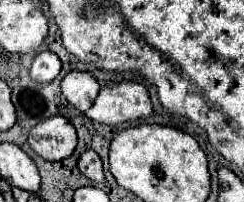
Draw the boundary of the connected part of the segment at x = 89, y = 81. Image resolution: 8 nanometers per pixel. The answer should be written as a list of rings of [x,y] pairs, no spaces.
[[[71,71],[61,81],[61,91],[67,97],[67,101],[83,113],[91,107],[99,89],[101,89],[101,85],[87,71]]]

